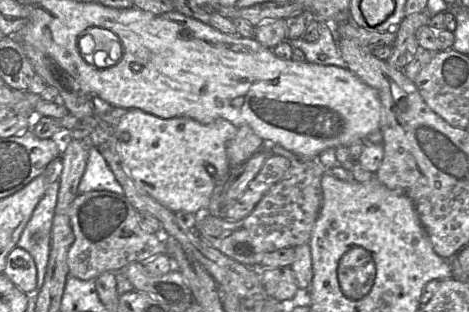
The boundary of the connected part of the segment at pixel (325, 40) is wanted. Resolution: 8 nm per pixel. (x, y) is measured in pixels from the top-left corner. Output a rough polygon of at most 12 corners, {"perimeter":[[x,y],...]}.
{"perimeter":[[320,21],[319,38],[289,41],[307,62],[348,68],[334,28]]}

